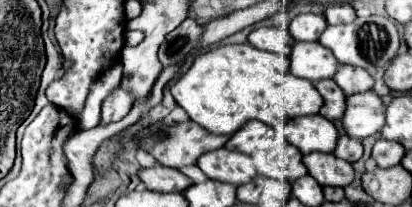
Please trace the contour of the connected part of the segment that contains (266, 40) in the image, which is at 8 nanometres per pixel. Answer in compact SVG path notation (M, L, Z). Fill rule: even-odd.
M262 26L250 32L248 42L252 46L256 46L258 50L266 50L266 52L276 52L282 56L290 56L290 50L294 46L294 38L290 36L288 30L276 28L276 26Z

